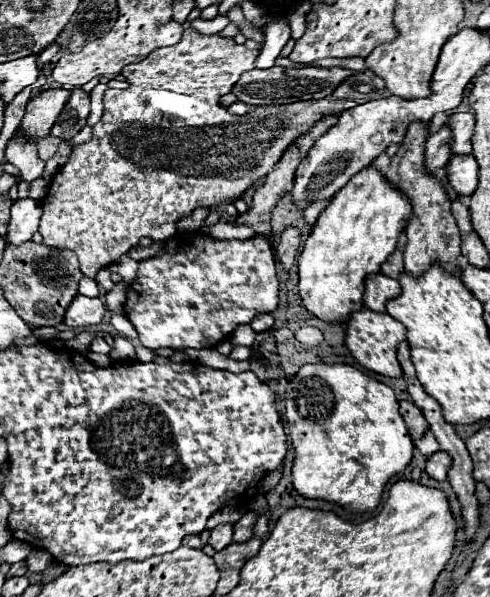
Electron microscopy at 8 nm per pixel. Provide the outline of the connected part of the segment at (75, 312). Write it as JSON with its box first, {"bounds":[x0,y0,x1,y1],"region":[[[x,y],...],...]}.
{"bounds":[64,295,106,327],"region":[[[78,295],[72,301],[70,309],[66,311],[64,323],[68,327],[90,327],[90,325],[98,325],[104,313],[106,313],[106,307],[102,299],[90,299],[90,297]]]}

